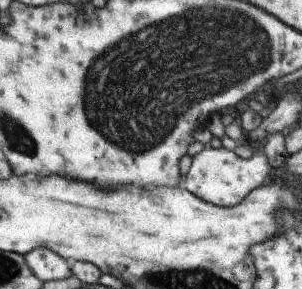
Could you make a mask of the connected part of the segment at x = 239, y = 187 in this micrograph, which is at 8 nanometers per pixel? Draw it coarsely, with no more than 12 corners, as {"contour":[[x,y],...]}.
{"contour":[[205,145],[182,185],[209,204],[239,204],[271,172],[255,152]]}

